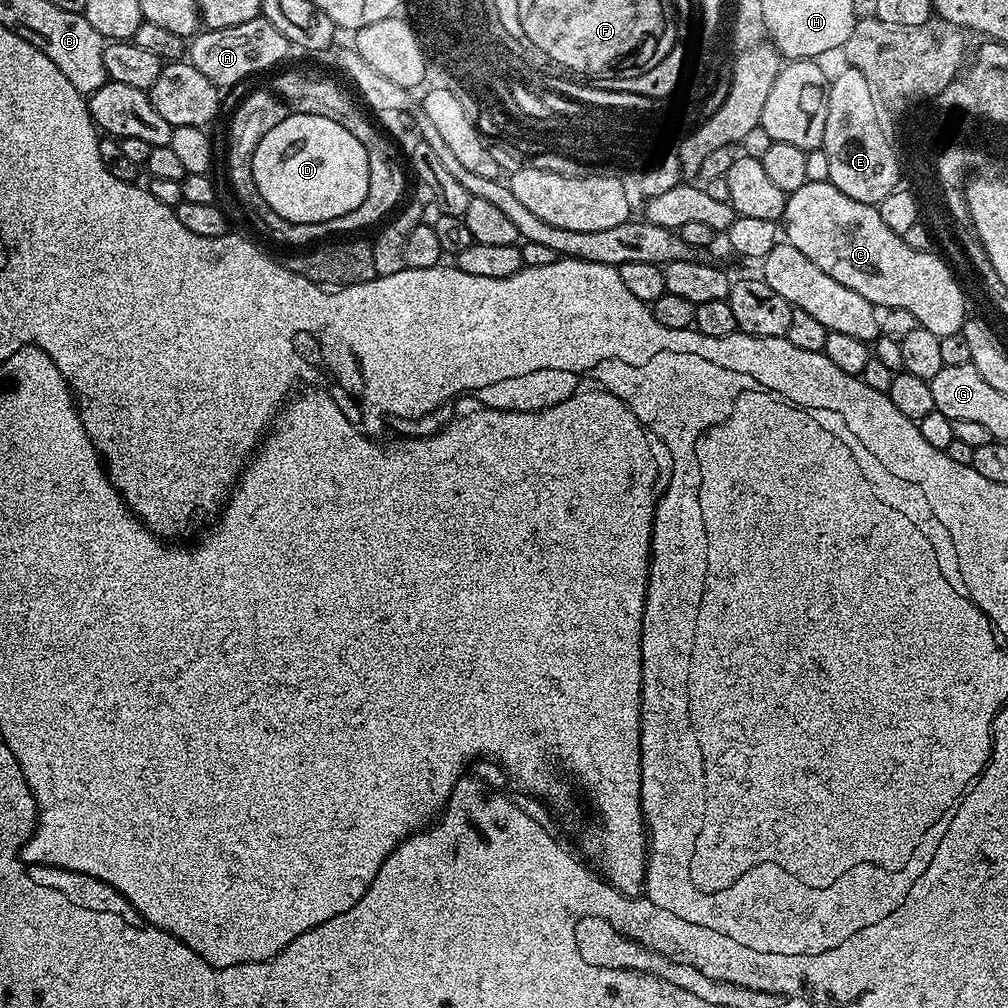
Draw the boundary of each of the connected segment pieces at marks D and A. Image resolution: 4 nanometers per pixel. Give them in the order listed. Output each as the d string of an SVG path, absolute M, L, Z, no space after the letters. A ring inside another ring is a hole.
M301 112L288 114L284 121L263 133L253 150L253 176L258 194L270 209L294 223L318 223L342 218L350 210L358 210L358 206L362 206L370 186L368 155L362 142L358 142L346 126L338 126L338 122L330 122L330 118Z
M257 18L250 22L242 22L238 26L197 32L187 45L186 60L201 74L206 74L206 78L210 78L210 82L214 82L217 88L227 90L231 84L240 84L255 72L264 72L267 68L282 63L287 58L288 51L288 39L280 31L274 30L274 26L270 26L268 20Z

